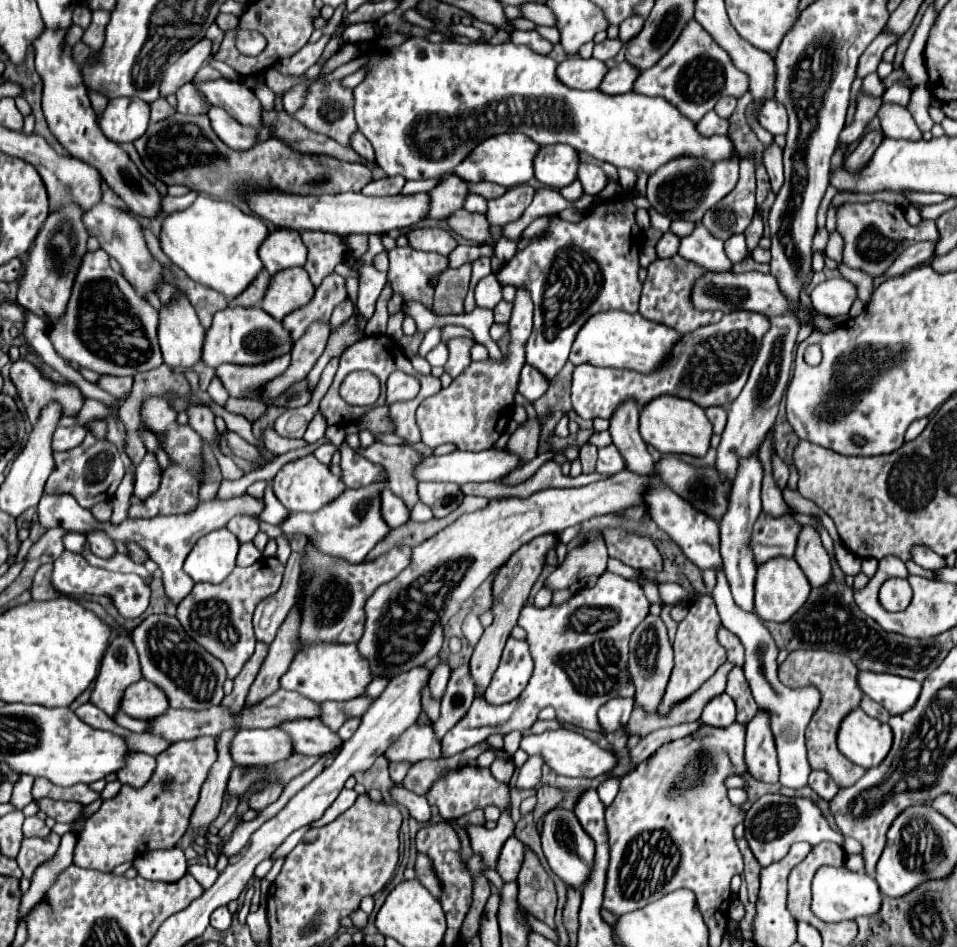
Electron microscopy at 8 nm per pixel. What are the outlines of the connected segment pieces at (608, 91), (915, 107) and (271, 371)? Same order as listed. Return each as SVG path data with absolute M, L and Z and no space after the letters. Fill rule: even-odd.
M623 61L607 71L607 75L603 77L603 81L599 85L599 91L605 95L629 93L637 77L639 77L639 71L635 71L635 67L627 65L627 61Z
M919 85L913 89L909 105L907 105L909 113L913 115L913 119L921 131L931 131L931 127L933 127L933 119L929 117L929 95L931 95L929 87Z
M285 355L283 359L275 359L275 363L267 363L263 367L235 367L235 365L219 365L215 369L215 377L221 379L223 387L227 389L229 397L235 399L265 399L263 387L273 381L275 377L283 375L289 367L291 357Z

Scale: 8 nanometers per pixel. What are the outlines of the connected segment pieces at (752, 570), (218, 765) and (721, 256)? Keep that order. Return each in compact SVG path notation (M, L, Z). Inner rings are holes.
M757 453L739 467L739 479L735 479L735 487L731 491L731 503L723 519L719 521L721 525L721 555L723 555L723 567L727 571L727 579L731 583L731 593L735 603L743 611L753 611L753 589L755 589L755 575L757 567L755 561L751 559L751 549L747 547L747 539L751 535L753 523L761 513L761 479L763 479L763 467L757 459Z
M227 729L221 735L217 735L215 739L215 747L217 747L217 761L211 767L207 781L201 787L201 797L199 803L195 805L195 811L191 815L191 827L195 829L207 829L209 823L219 815L221 809L221 801L223 801L223 793L231 775L231 767L235 767L233 759L231 759L231 741L237 735L239 729Z
M697 225L693 233L681 237L679 255L711 271L731 271L733 267L723 251L723 241L713 237L703 225Z

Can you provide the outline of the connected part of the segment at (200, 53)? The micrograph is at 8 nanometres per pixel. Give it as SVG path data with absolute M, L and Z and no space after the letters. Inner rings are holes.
M203 39L199 43L195 43L185 55L179 57L177 63L173 63L165 75L163 75L163 83L159 87L161 97L173 95L179 87L183 87L185 83L189 83L195 73L199 71L199 67L211 57L211 41Z

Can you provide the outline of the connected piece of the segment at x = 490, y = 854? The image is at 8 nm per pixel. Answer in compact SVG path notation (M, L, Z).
M503 813L501 819L497 821L497 827L495 829L485 829L485 827L479 827L479 825L467 825L465 831L471 839L471 849L481 853L485 863L495 869L495 863L497 863L497 855L499 855L499 847L503 841L507 841L507 837L513 835L513 827L515 823L511 821L511 815Z

